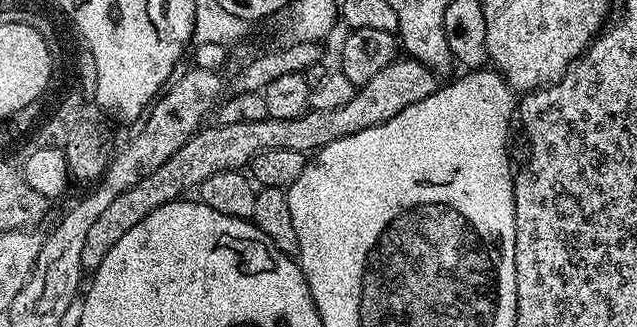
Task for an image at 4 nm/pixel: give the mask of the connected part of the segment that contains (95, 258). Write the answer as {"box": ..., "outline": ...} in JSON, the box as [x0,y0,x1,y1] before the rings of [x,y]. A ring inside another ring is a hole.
{"box":[82,58,437,270],"outline":[[[398,58],[394,62],[390,62],[390,66],[378,70],[378,74],[374,74],[374,78],[370,78],[370,82],[359,85],[354,98],[350,98],[350,102],[346,102],[346,106],[338,106],[338,110],[309,110],[298,118],[269,118],[262,122],[234,122],[233,124],[216,122],[213,123],[213,128],[201,127],[200,131],[195,132],[186,141],[182,150],[170,154],[170,158],[166,162],[162,162],[162,166],[158,166],[158,170],[142,176],[133,188],[126,190],[126,194],[118,194],[118,198],[114,198],[114,202],[110,202],[108,209],[93,223],[86,237],[86,243],[82,249],[82,266],[85,270],[95,270],[98,266],[102,266],[102,258],[106,258],[106,254],[110,254],[110,249],[133,226],[138,226],[138,222],[142,222],[142,218],[146,218],[154,210],[158,210],[158,206],[166,206],[170,202],[187,197],[191,193],[188,191],[191,188],[192,191],[199,189],[200,184],[206,182],[206,178],[223,172],[238,172],[247,169],[251,165],[252,159],[266,150],[298,150],[305,154],[315,154],[330,142],[338,142],[338,138],[350,138],[350,134],[358,134],[358,130],[370,130],[370,126],[378,126],[382,122],[394,118],[394,114],[406,110],[406,106],[414,106],[414,102],[422,102],[422,98],[430,98],[430,94],[434,94],[437,87],[437,73],[430,71],[425,64],[411,58]]]}

